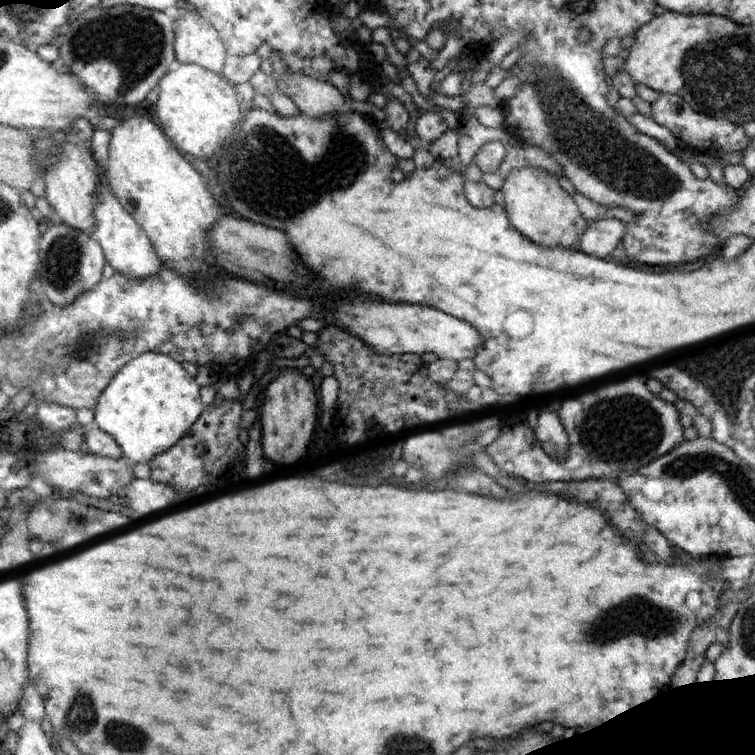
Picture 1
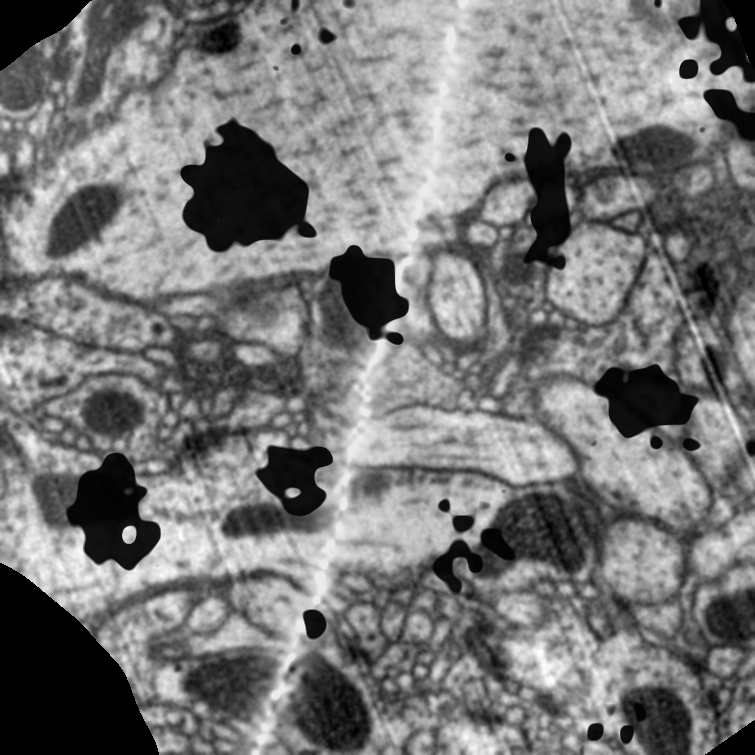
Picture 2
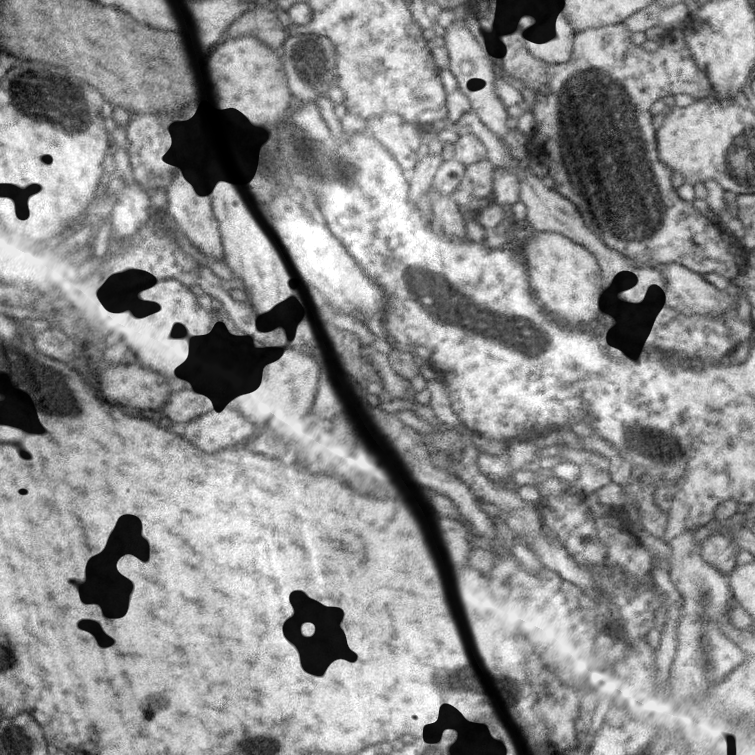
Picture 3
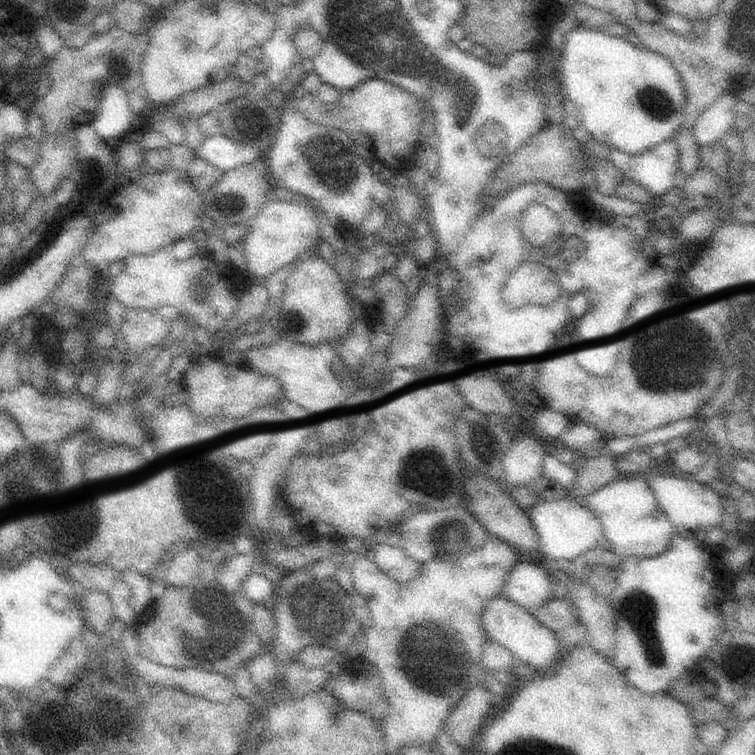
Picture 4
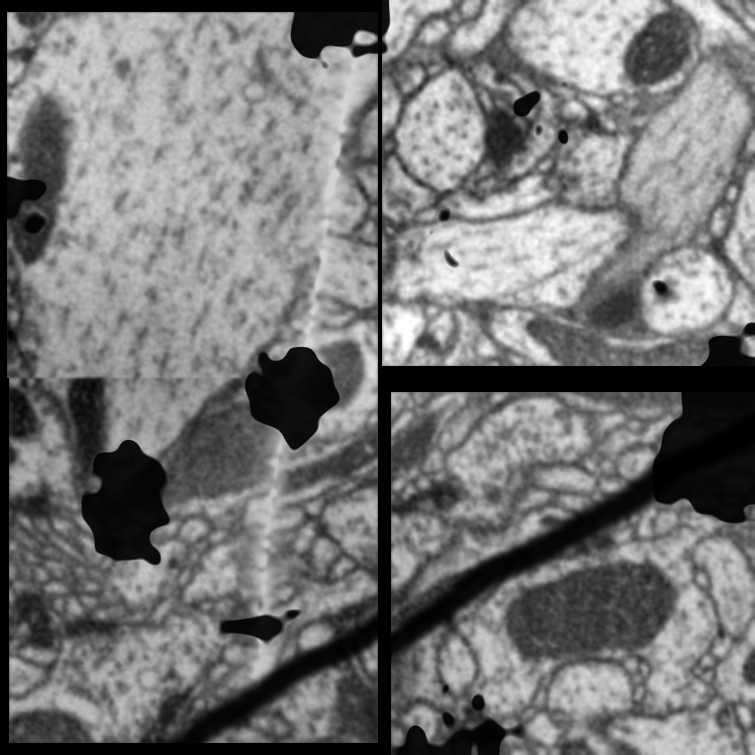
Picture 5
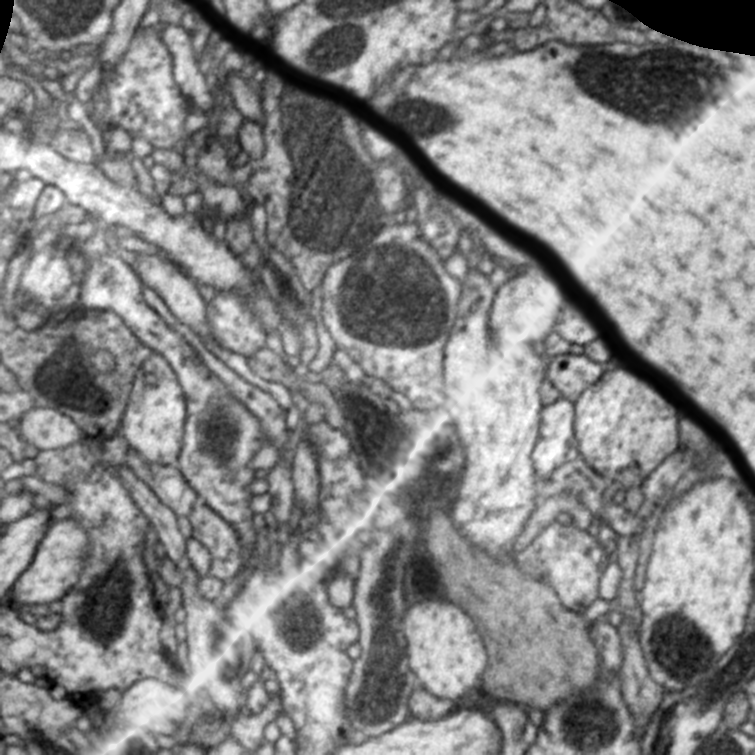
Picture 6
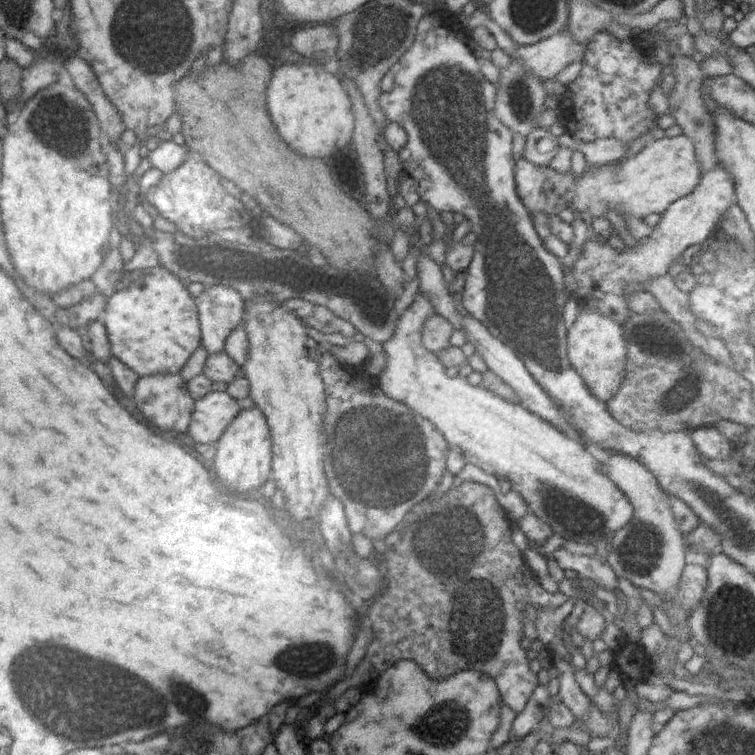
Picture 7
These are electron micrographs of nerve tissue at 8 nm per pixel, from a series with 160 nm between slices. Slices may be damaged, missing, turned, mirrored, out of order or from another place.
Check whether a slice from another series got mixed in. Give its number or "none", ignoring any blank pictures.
4

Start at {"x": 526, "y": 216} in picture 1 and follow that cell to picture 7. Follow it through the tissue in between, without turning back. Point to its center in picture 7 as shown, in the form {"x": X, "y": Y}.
{"x": 597, "y": 349}

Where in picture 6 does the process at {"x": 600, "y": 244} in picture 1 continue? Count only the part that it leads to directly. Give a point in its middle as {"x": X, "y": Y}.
{"x": 46, "y": 428}

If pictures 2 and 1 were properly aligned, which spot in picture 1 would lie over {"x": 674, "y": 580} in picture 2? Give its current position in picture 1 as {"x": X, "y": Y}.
{"x": 175, "y": 86}

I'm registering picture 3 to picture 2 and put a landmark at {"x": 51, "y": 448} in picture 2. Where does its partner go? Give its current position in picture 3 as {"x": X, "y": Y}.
{"x": 659, "y": 513}

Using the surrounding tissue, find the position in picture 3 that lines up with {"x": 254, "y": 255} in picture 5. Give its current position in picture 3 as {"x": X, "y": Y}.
{"x": 259, "y": 515}

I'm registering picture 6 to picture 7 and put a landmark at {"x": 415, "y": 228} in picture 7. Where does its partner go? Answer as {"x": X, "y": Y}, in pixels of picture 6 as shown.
{"x": 330, "y": 526}

